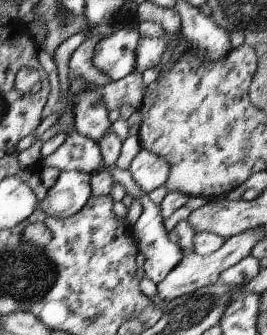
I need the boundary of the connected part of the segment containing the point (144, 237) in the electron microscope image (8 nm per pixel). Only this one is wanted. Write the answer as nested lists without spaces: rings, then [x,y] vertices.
[[[116,165],[114,167],[110,167],[108,169],[108,173],[110,173],[110,177],[114,179],[114,183],[116,185],[122,185],[124,189],[126,189],[126,195],[130,195],[136,203],[140,203],[140,207],[142,207],[142,213],[140,213],[140,217],[138,217],[138,221],[134,223],[134,227],[132,227],[132,237],[136,239],[136,245],[138,245],[138,253],[142,253],[144,255],[144,265],[142,265],[142,269],[144,269],[144,277],[146,279],[150,279],[154,285],[158,285],[180,261],[182,261],[182,251],[180,251],[180,245],[174,245],[174,243],[170,243],[168,239],[166,239],[166,235],[168,235],[168,231],[164,229],[164,221],[162,221],[162,217],[160,217],[160,207],[158,205],[154,205],[150,199],[148,199],[148,193],[144,193],[142,189],[138,189],[138,185],[136,185],[136,181],[132,179],[132,175],[130,175],[130,171],[126,169],[118,169]]]

